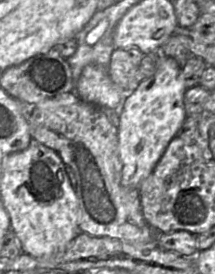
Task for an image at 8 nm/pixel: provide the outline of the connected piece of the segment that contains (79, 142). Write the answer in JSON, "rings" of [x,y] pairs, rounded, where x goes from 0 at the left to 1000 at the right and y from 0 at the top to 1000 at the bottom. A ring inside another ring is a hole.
{"rings":[[[340,332],[284,343],[251,358],[219,361],[219,365],[205,365],[177,376],[126,376],[126,372],[93,369],[93,365],[79,365],[79,376],[84,376],[98,416],[107,420],[107,427],[130,449],[149,507],[260,551],[270,566],[279,569],[284,584],[293,588],[293,595],[302,599],[302,606],[321,606],[344,631],[344,642],[353,653],[349,708],[363,726],[363,748],[367,748],[367,810],[363,810],[367,847],[395,850],[433,865],[498,865],[498,869],[544,872],[558,880],[609,880],[609,883],[642,883],[660,891],[730,883],[735,854],[763,854],[763,850],[735,843],[726,858],[707,854],[698,825],[679,810],[660,781],[651,712],[647,712],[642,693],[633,686],[586,682],[563,664],[567,602],[563,602],[553,566],[549,566],[549,471],[535,456],[516,449],[516,442],[498,427],[479,398],[391,372]]]}

